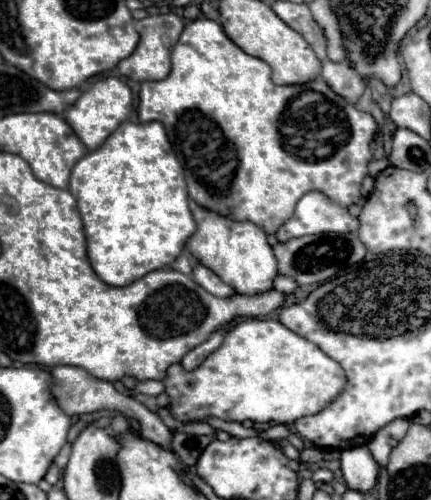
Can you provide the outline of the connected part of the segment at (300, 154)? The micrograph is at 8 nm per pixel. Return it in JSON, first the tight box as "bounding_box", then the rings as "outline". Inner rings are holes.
{"bounding_box":[138,18,378,234],"outline":[[[196,18],[184,28],[178,44],[172,48],[172,72],[158,84],[142,84],[138,118],[140,122],[158,120],[164,124],[168,140],[174,144],[176,156],[184,168],[188,194],[198,206],[218,212],[236,222],[252,222],[266,234],[276,234],[278,228],[292,218],[298,200],[306,192],[316,190],[342,208],[350,208],[352,204],[356,204],[360,200],[362,180],[368,176],[368,162],[372,160],[370,142],[378,134],[376,120],[370,114],[354,108],[354,104],[346,102],[342,96],[334,94],[322,78],[306,86],[272,84],[270,66],[260,58],[252,58],[250,54],[240,50],[226,36],[222,26],[208,18]],[[304,94],[304,106],[296,104],[298,98],[302,98]],[[308,130],[324,130],[324,144],[320,148],[308,146]]]}

